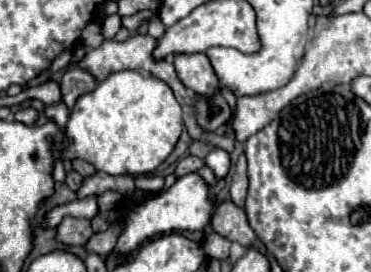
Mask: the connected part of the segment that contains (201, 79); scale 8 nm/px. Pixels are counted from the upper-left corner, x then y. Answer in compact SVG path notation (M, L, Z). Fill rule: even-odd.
M203 52L195 54L173 54L175 70L179 80L197 94L213 96L219 90L219 80Z

